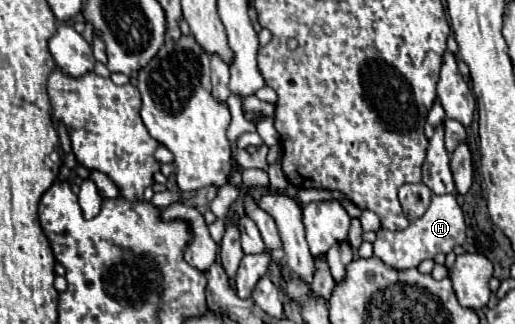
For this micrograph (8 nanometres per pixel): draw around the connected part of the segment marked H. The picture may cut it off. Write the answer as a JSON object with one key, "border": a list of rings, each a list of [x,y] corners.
{"border":[[[434,195],[426,213],[412,221],[404,231],[378,231],[378,239],[374,241],[374,255],[384,261],[388,267],[402,271],[410,267],[418,267],[424,259],[434,259],[438,253],[448,255],[456,245],[462,245],[466,239],[466,223],[460,205],[454,195]]]}

